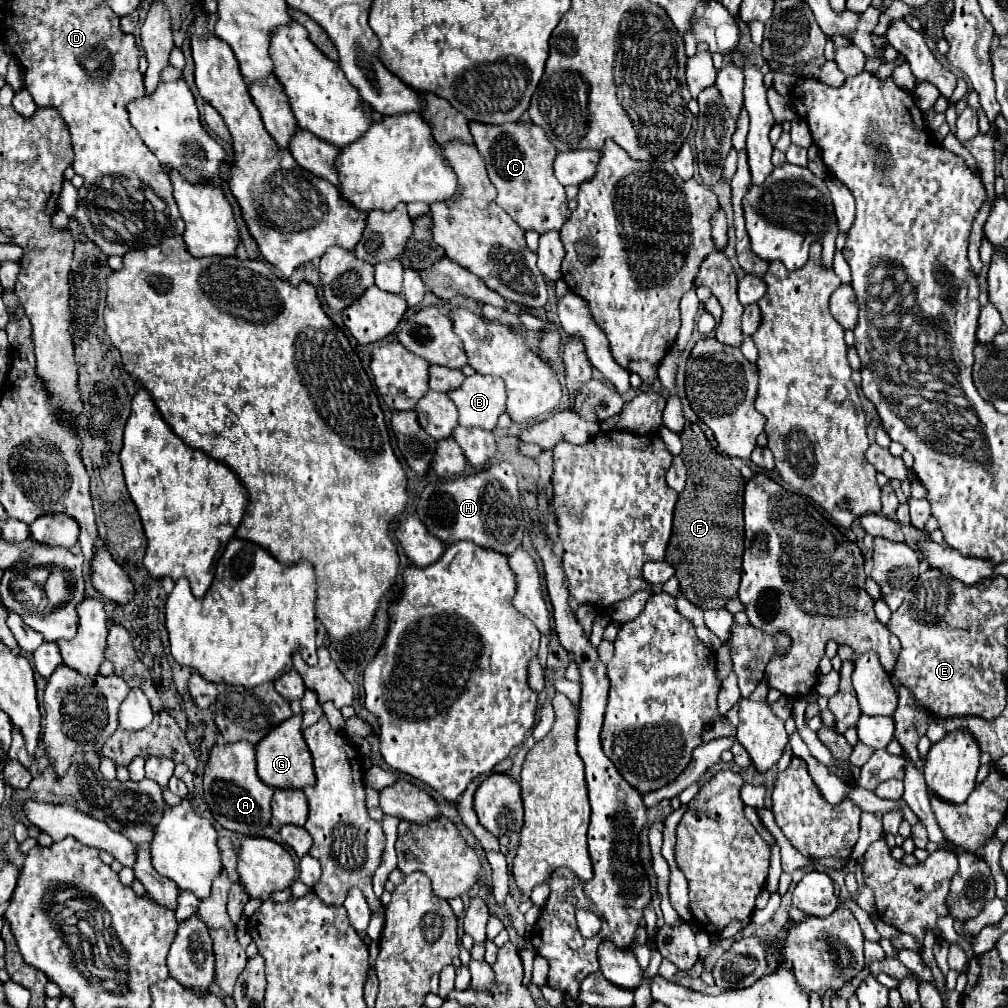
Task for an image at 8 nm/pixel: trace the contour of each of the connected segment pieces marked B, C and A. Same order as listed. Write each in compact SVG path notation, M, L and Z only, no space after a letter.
M473 374L465 382L447 392L459 412L459 426L493 430L499 414L503 414L503 402L507 400L503 380L495 376Z
M469 122L471 136L475 140L475 146L479 154L485 160L487 174L497 188L497 204L513 216L513 220L519 224L523 232L535 230L537 234L545 234L549 230L561 230L561 226L569 220L571 210L567 208L565 188L559 184L559 180L553 174L553 160L555 160L555 146L547 140L543 128L531 124L531 122L513 122L513 124L483 124L483 122Z
M251 742L213 746L209 750L209 760L203 774L203 788L211 814L223 828L233 830L241 836L253 836L257 830L263 830L269 824L271 796L275 788L259 780L255 768L255 746Z

